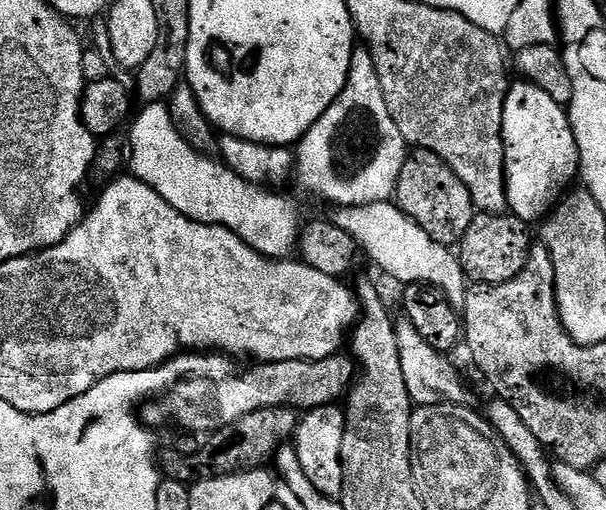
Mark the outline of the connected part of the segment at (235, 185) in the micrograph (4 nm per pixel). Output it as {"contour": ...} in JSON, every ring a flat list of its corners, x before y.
{"contour":[[163,101,147,103,145,110,131,119,132,131,126,134,131,177,150,184,150,188,182,216,211,226,225,226,260,254,277,260,287,259,291,255,288,253,297,249,302,229,302,217,295,200,280,194,284,192,242,180,223,161,199,154,180,135,171,112,164,106,167,105]]}

